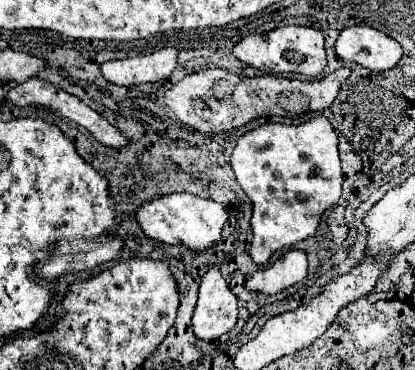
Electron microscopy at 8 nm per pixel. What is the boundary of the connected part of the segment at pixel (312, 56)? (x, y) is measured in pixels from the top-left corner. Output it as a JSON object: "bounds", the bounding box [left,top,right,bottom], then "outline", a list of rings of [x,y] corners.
{"bounds":[232,27,326,79],"outline":[[[280,27],[270,33],[262,35],[248,35],[232,49],[234,57],[242,63],[264,69],[272,75],[286,75],[286,73],[298,73],[304,77],[320,79],[324,75],[326,67],[326,51],[324,51],[324,35],[314,27]]]}

